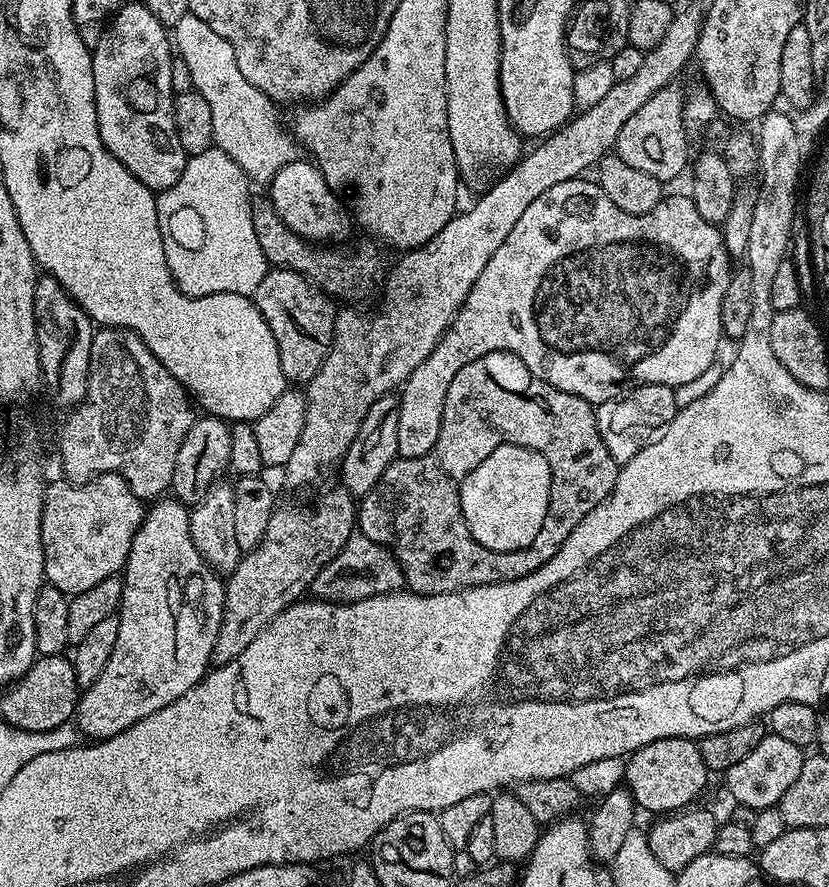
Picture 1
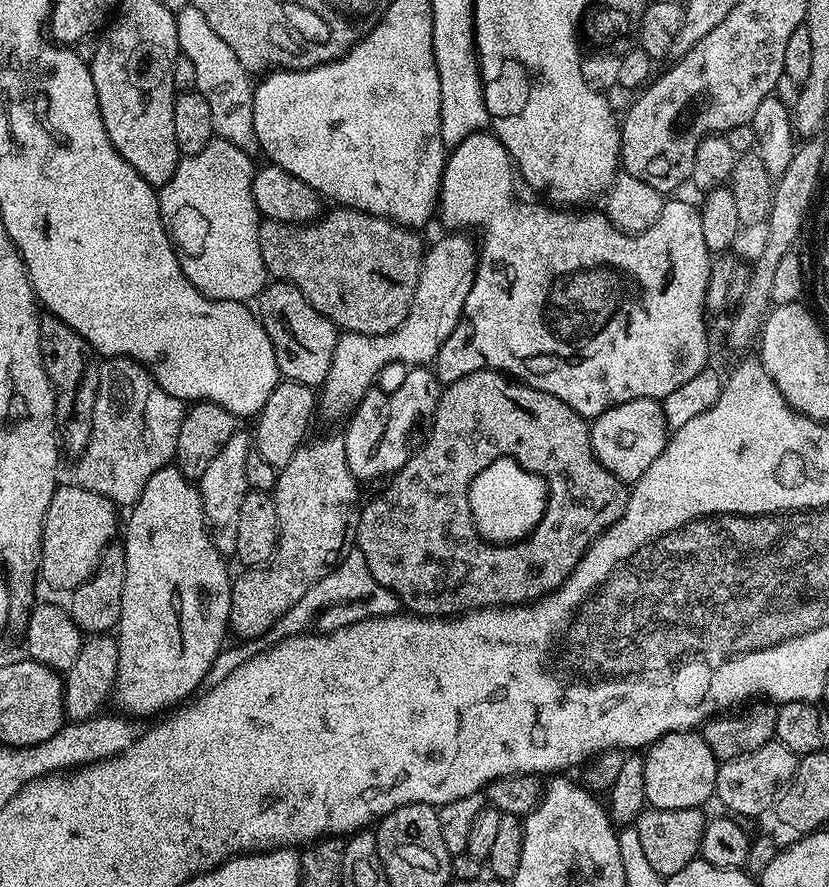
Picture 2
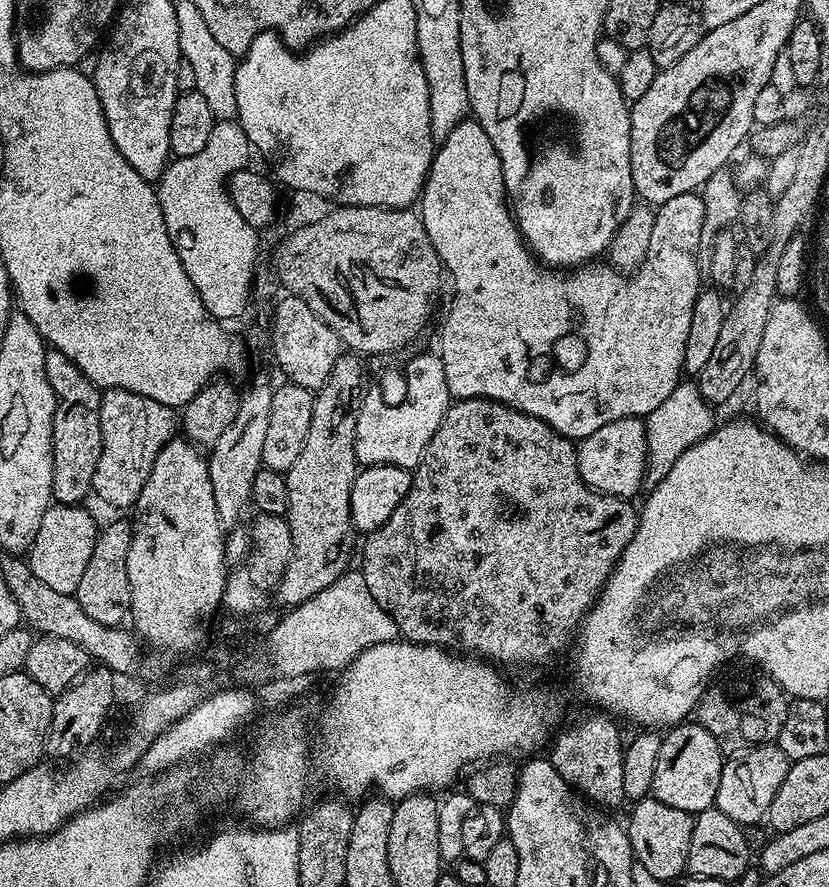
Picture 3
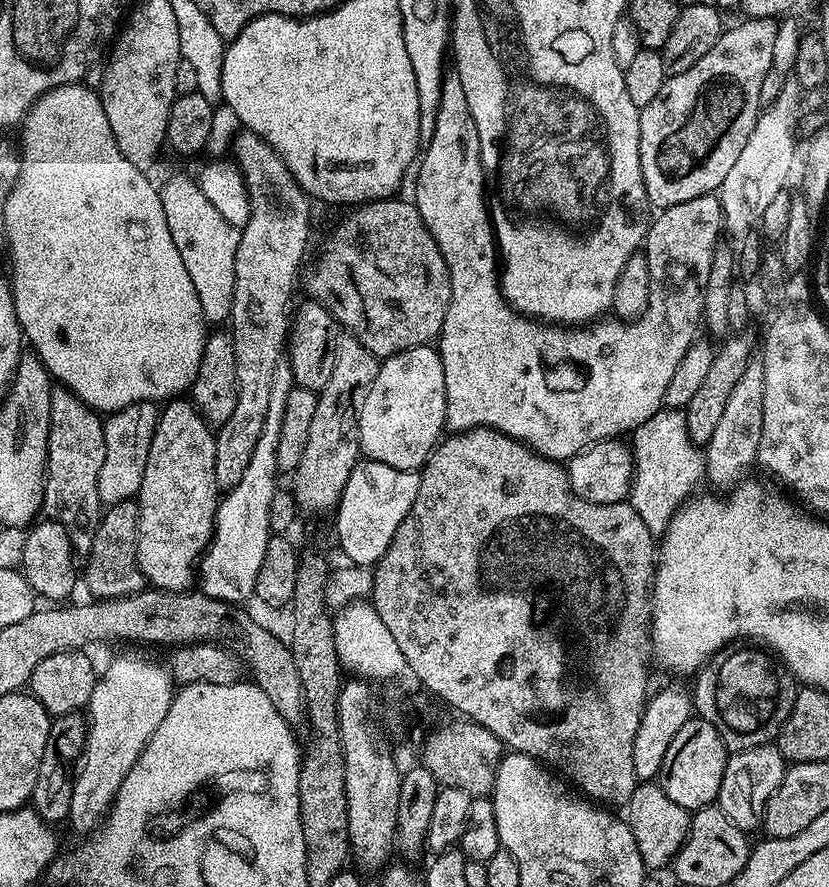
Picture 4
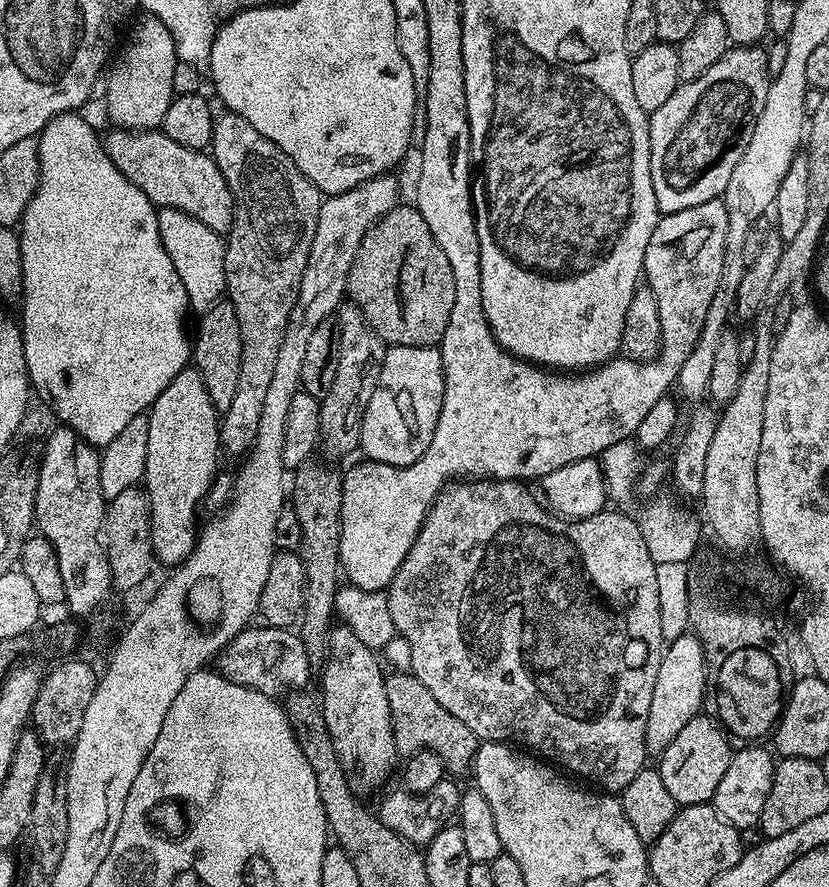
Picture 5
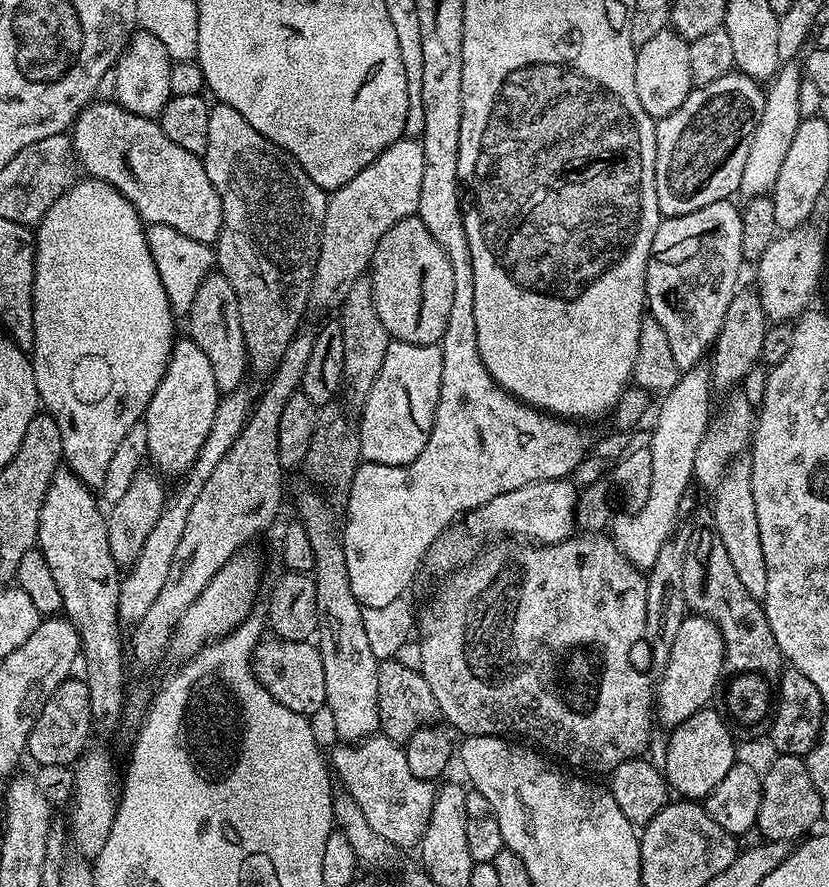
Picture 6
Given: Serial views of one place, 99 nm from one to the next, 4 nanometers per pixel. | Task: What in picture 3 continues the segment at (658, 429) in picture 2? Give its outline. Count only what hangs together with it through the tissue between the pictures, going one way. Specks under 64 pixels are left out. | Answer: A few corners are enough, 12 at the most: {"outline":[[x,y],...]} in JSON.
{"outline":[[643,419],[606,422],[579,441],[580,477],[635,497],[648,470]]}

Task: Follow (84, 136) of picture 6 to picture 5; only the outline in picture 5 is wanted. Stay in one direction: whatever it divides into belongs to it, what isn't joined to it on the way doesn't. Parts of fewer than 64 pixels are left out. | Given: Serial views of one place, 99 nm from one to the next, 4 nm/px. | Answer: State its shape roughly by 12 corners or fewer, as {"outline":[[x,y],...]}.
{"outline":[[113,127],[104,149],[157,209],[226,234],[234,201],[207,151]]}

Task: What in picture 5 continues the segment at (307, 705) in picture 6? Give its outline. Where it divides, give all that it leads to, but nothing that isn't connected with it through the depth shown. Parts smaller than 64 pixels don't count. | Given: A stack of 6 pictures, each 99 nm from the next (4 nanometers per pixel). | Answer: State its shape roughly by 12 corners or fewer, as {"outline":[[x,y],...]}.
{"outline":[[240,631],[220,675],[273,698],[307,689],[314,668],[295,631]]}

